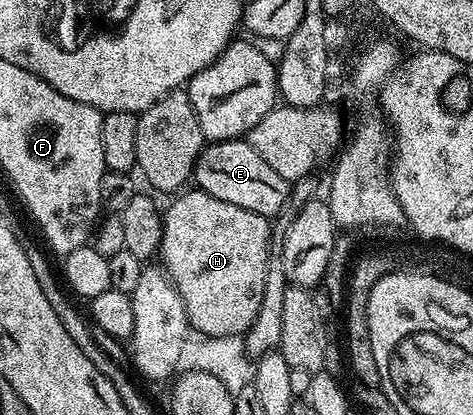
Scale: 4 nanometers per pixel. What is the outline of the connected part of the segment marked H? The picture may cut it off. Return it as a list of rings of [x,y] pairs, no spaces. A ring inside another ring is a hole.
[[[182,191],[174,199],[178,200],[169,209],[164,209],[165,233],[161,239],[160,267],[179,290],[185,303],[189,327],[194,333],[205,336],[240,336],[251,326],[251,322],[255,322],[255,314],[259,314],[259,302],[263,302],[270,221],[251,210],[231,206],[231,202],[219,202],[219,198],[211,198],[211,194],[206,192],[189,191]]]

